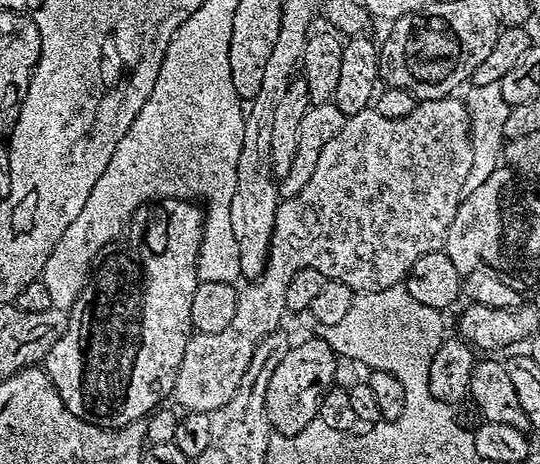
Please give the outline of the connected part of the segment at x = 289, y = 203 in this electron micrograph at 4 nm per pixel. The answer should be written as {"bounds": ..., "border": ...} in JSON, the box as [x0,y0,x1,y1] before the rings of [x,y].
{"bounds":[170,96,474,415],"border":[[[449,96],[439,98],[438,100],[430,100],[429,102],[417,101],[414,110],[408,116],[402,116],[401,118],[378,116],[375,108],[347,115],[339,132],[326,144],[326,148],[320,150],[318,162],[314,164],[310,180],[306,180],[306,184],[297,194],[285,197],[277,205],[276,215],[274,216],[272,243],[268,249],[268,263],[264,266],[264,273],[259,278],[251,279],[247,283],[248,287],[245,290],[241,289],[237,293],[234,316],[230,319],[230,324],[226,324],[226,328],[222,328],[222,332],[214,332],[213,334],[193,333],[189,337],[182,360],[176,363],[174,377],[170,382],[170,394],[172,390],[177,404],[183,409],[182,411],[211,415],[212,411],[222,408],[232,399],[238,384],[242,380],[242,376],[246,372],[246,368],[253,362],[252,353],[257,346],[265,341],[264,337],[267,334],[272,334],[279,328],[280,321],[286,317],[284,308],[286,304],[286,284],[290,284],[294,272],[298,272],[302,268],[314,268],[318,272],[322,272],[322,276],[326,280],[341,282],[349,286],[354,292],[369,294],[370,292],[385,290],[391,286],[401,285],[404,279],[407,278],[410,268],[414,268],[414,260],[419,260],[422,256],[426,256],[426,252],[443,250],[446,232],[450,232],[450,224],[454,220],[454,212],[458,212],[458,204],[460,203],[459,192],[462,189],[462,184],[465,183],[466,176],[469,175],[473,157],[474,152],[471,151],[471,124],[468,118],[468,110],[465,103],[459,97]]]}

